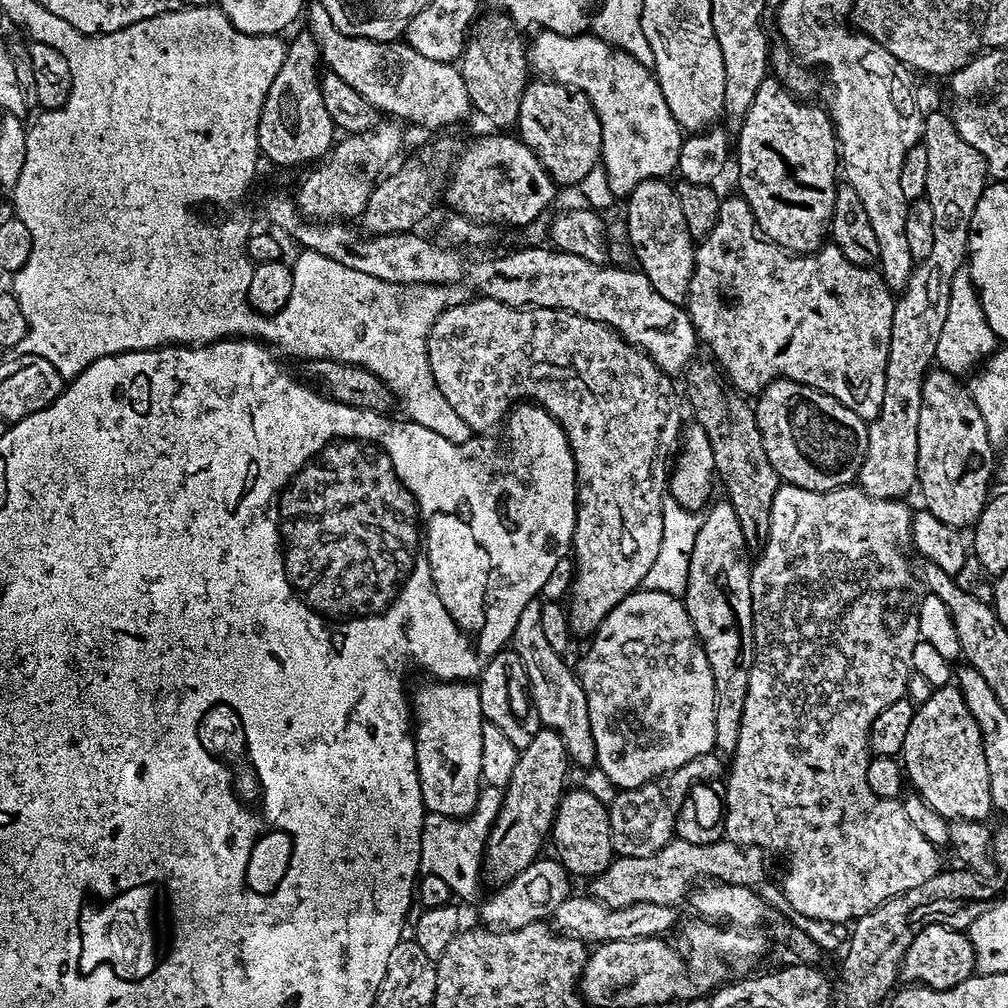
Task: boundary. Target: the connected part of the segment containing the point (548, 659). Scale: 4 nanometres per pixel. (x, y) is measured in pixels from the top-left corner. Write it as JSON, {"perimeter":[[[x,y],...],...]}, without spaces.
{"perimeter":[[[534,599],[523,608],[518,622],[514,622],[510,648],[518,654],[518,658],[522,658],[522,666],[526,666],[528,691],[532,694],[532,704],[536,707],[541,725],[559,734],[566,746],[568,759],[575,767],[577,764],[580,770],[587,770],[596,764],[596,747],[590,730],[588,699],[573,665],[571,668],[561,653],[550,650],[546,634],[542,630],[540,605],[541,601]]]}

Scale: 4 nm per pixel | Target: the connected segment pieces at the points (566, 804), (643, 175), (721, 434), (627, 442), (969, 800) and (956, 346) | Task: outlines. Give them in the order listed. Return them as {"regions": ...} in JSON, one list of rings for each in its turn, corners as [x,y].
{"regions":[[[[573,787],[574,790],[565,791],[556,808],[556,816],[552,819],[550,840],[556,843],[555,855],[564,865],[565,871],[572,878],[601,876],[613,862],[614,853],[610,842],[610,818],[608,805],[602,803],[594,794],[585,788]]],[[[540,30],[533,36],[536,37],[530,40],[528,49],[531,71],[537,77],[553,80],[564,84],[573,92],[586,94],[586,98],[594,106],[602,126],[602,167],[616,198],[628,197],[634,186],[638,186],[638,182],[668,178],[671,177],[671,172],[673,175],[677,171],[676,163],[684,145],[685,133],[680,124],[674,122],[674,114],[670,114],[670,106],[666,106],[666,98],[662,98],[655,71],[649,65],[593,34],[563,36],[557,32]]],[[[693,362],[688,365],[682,379],[688,400],[692,403],[692,412],[696,415],[693,416],[695,423],[703,426],[710,438],[719,483],[724,483],[728,491],[725,492],[726,499],[734,506],[734,514],[742,526],[749,549],[759,550],[768,541],[770,506],[774,506],[774,494],[780,489],[782,481],[770,458],[766,458],[756,413],[742,401],[732,400],[725,377],[715,363]]],[[[485,296],[479,298],[470,298],[465,304],[455,304],[452,308],[447,308],[432,324],[432,329],[428,335],[428,361],[430,362],[430,370],[434,374],[434,382],[438,386],[438,390],[442,390],[442,394],[446,398],[446,402],[450,402],[450,406],[454,406],[454,414],[458,414],[458,418],[462,418],[462,422],[466,422],[466,426],[472,428],[473,433],[488,434],[493,431],[492,428],[501,423],[512,411],[513,407],[521,402],[528,401],[540,405],[560,425],[564,428],[564,433],[568,436],[568,445],[572,447],[572,458],[576,463],[576,521],[574,522],[574,538],[572,539],[571,555],[576,556],[576,577],[572,580],[572,597],[566,600],[566,613],[568,615],[568,624],[571,625],[573,633],[591,634],[595,632],[597,626],[606,618],[606,614],[610,614],[610,610],[614,610],[614,606],[618,606],[618,602],[622,602],[622,598],[626,598],[630,593],[637,591],[643,585],[646,574],[650,574],[650,566],[654,566],[654,558],[658,558],[658,546],[662,546],[662,534],[664,533],[664,499],[666,496],[666,481],[670,475],[670,457],[673,455],[674,449],[677,447],[678,441],[682,436],[682,423],[680,424],[680,404],[676,401],[676,388],[672,385],[673,377],[669,373],[664,372],[652,361],[645,352],[629,344],[627,340],[623,340],[620,335],[612,328],[607,328],[604,324],[594,322],[590,318],[582,318],[573,312],[563,312],[557,308],[515,308],[501,300],[491,300]]],[[[949,686],[937,688],[926,698],[926,702],[917,707],[914,722],[906,734],[902,753],[902,767],[911,787],[930,805],[936,813],[951,822],[953,820],[987,821],[994,809],[990,798],[990,778],[986,770],[986,754],[982,750],[982,734],[974,714],[966,706],[959,688]]],[[[967,267],[960,268],[958,274],[954,274],[954,282],[950,286],[950,306],[946,309],[946,323],[942,325],[942,334],[938,334],[935,363],[947,372],[963,377],[964,372],[971,373],[977,366],[983,365],[997,348],[996,334],[986,320],[974,282]]]]}

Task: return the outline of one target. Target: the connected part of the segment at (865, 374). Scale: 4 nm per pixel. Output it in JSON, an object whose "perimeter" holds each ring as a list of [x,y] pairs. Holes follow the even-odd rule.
{"perimeter":[[[739,194],[725,195],[721,199],[714,228],[710,230],[710,234],[705,240],[696,244],[696,261],[694,262],[694,274],[690,278],[686,311],[689,318],[692,319],[692,325],[696,327],[697,337],[704,339],[705,336],[708,339],[708,344],[712,347],[713,354],[716,355],[714,357],[715,363],[726,373],[727,383],[733,389],[736,387],[741,388],[744,392],[758,394],[771,380],[777,378],[793,380],[832,396],[838,402],[842,402],[842,406],[854,410],[854,414],[858,414],[858,418],[862,418],[866,422],[876,420],[882,410],[882,402],[884,401],[886,358],[890,350],[890,334],[892,333],[892,319],[894,318],[895,309],[894,293],[879,271],[872,268],[863,268],[854,262],[850,262],[846,258],[846,254],[842,254],[842,250],[838,250],[834,246],[821,246],[815,252],[807,254],[785,252],[784,249],[779,248],[774,241],[769,240],[764,235],[750,210],[750,206]],[[716,284],[724,285],[720,289],[716,289]]]}

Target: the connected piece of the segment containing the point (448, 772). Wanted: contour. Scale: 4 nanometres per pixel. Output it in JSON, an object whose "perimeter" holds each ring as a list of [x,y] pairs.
{"perimeter":[[[433,679],[410,696],[414,709],[414,739],[418,782],[422,786],[422,802],[428,812],[463,818],[474,810],[480,797],[482,781],[482,726],[485,724],[480,689],[472,682]]]}

